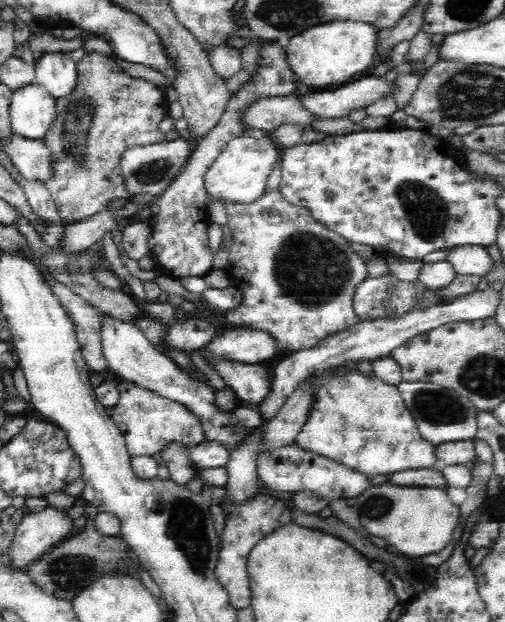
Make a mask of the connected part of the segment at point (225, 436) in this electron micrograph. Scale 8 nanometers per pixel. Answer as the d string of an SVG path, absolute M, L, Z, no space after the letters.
M106 314L101 316L101 321L103 321L101 344L108 370L113 370L126 381L151 390L167 400L179 402L198 419L207 440L222 444L230 452L236 451L245 440L249 439L249 436L253 436L252 428L243 427L233 420L235 412L233 409L221 409L218 406L216 389L211 387L209 382L185 371L169 355L157 350L135 322L119 322L119 320L109 318Z

